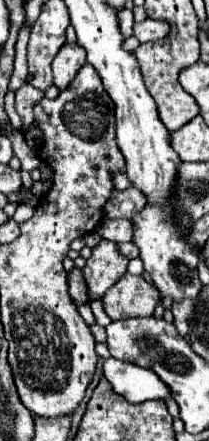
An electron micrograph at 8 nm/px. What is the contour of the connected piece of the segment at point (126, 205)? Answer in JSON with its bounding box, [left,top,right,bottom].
[103,188,145,218]

